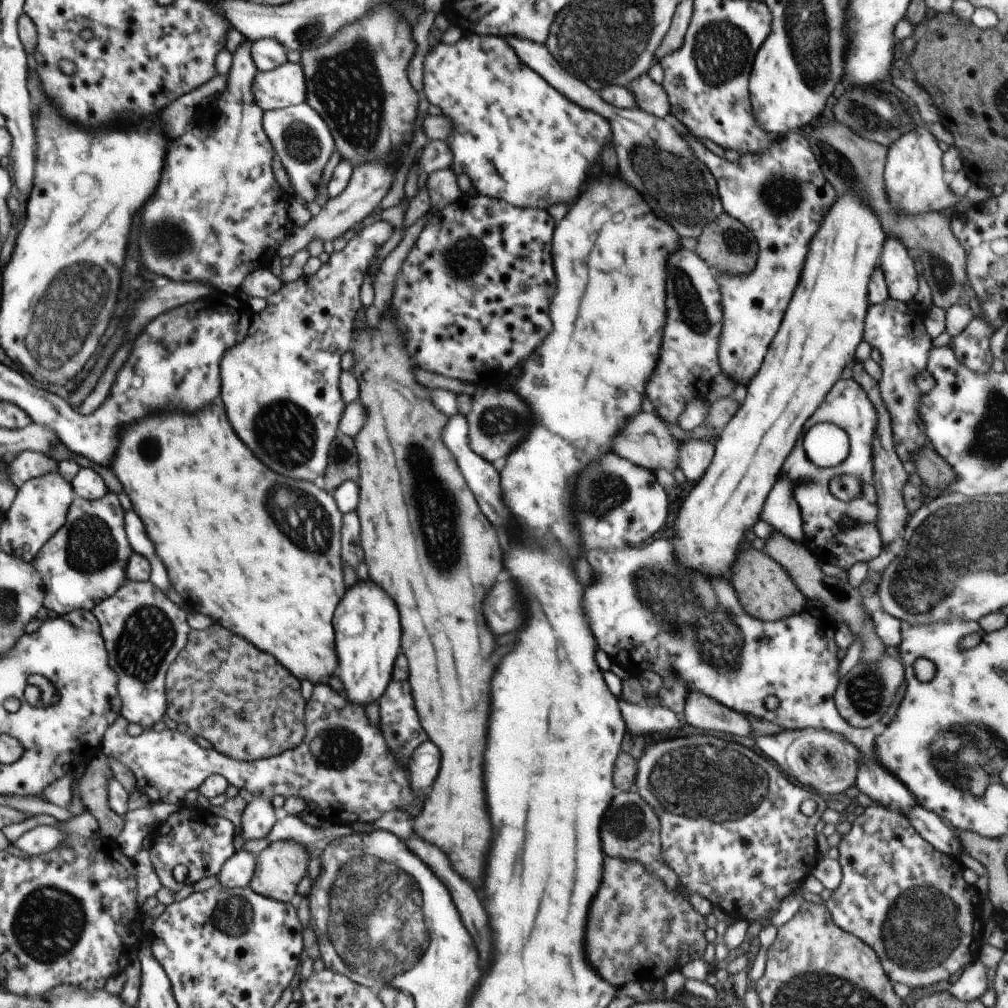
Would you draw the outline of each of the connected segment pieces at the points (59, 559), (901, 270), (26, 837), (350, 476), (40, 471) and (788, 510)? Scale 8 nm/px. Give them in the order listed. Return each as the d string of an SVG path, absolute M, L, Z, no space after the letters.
M108 491L102 498L91 501L76 495L71 504L70 514L67 515L65 526L56 532L55 536L30 563L38 570L43 584L46 586L47 608L62 616L72 610L80 610L80 608L91 611L104 599L116 595L119 588L128 579L127 567L133 554L133 548L124 532L124 510L118 502L118 495Z
M887 238L879 264L887 282L889 296L894 300L907 303L915 298L920 277L913 262L908 246L903 245L897 238Z
M39 825L22 834L12 844L29 855L46 855L58 851L67 842L68 834L49 825Z
M339 433L329 448L328 466L324 473L325 490L334 494L344 481L358 482L358 456L353 438Z
M36 451L18 453L9 466L11 481L19 489L27 480L58 472L58 462Z
M778 478L770 496L766 498L762 518L766 518L778 533L794 542L802 542L804 529L801 510L796 502L793 482L788 478Z

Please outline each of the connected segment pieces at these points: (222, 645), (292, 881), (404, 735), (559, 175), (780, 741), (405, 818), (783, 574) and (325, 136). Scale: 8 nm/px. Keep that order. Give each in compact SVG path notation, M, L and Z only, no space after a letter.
M220 623L203 630L192 629L188 644L178 653L166 675L166 698L169 718L187 724L197 736L206 738L214 749L239 761L253 761L279 755L299 745L306 732L307 701L300 693L300 683L272 655L258 650L252 643L230 632Z
M274 841L255 856L255 871L249 887L256 894L290 903L296 896L296 886L308 874L309 859L304 845L292 841Z
M392 680L392 684L386 687L378 701L380 730L392 754L406 764L416 746L428 740L414 710L410 684L406 680Z
M470 34L464 35L454 46L438 44L424 60L423 86L424 94L426 94L429 103L441 108L442 114L451 118L453 131L446 141L451 148L453 156L452 172L456 176L460 173L466 173L471 178L473 186L480 192L480 195L502 199L520 208L538 207L547 210L550 206L560 204L560 202L570 205L572 200L578 198L580 188L588 180L588 166L594 162L592 158L598 156L600 150L606 144L609 144L609 141L610 144L613 144L613 134L610 132L608 120L599 114L582 108L576 103L570 102L566 96L556 92L556 89L552 88L552 85L548 84L548 81L544 80L543 76L534 72L520 60L520 57L514 52L514 49L504 37L497 37L496 35L479 37L478 35Z
M812 727L783 729L775 735L756 737L755 741L756 748L760 748L767 759L776 762L791 780L820 794L842 794L855 784L861 752L841 734Z
M395 808L385 812L376 820L365 822L355 822L352 824L344 824L350 826L354 833L371 833L372 831L390 831L400 840L408 840L412 836L412 820L411 816L401 808Z
M750 545L748 548L750 550L740 550L740 556L737 555L731 568L730 578L744 612L764 622L779 621L804 612L808 599L800 592L786 569L764 550L756 550Z
M304 102L285 109L264 111L263 129L271 140L276 156L286 169L297 200L305 206L314 202L318 196L324 166L336 149L328 125L316 110Z

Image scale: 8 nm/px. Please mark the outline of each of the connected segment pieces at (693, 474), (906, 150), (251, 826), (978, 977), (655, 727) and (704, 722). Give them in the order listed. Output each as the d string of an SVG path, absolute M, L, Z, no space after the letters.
M684 439L677 442L677 466L688 480L698 480L712 462L714 443L706 439Z
M929 124L917 126L915 129L904 133L897 138L890 146L887 152L885 170L883 177L885 180L885 189L888 198L891 200L893 207L897 210L897 214L903 213L923 213L924 211L944 211L946 208L955 208L956 204L962 197L957 197L954 192L950 191L950 187L944 181L943 167L943 150L938 147L938 141L930 133Z
M254 797L250 803L247 803L239 828L243 839L260 840L267 837L277 821L274 810L272 803L264 797Z
M978 958L968 968L964 967L963 972L959 973L959 978L955 980L949 991L961 1001L970 1002L979 999L984 992L988 989L987 968Z
M620 700L620 710L628 730L634 734L650 734L650 732L664 734L680 728L676 713L659 704L637 705Z
M692 689L686 697L684 716L700 730L753 737L746 716L696 689Z

